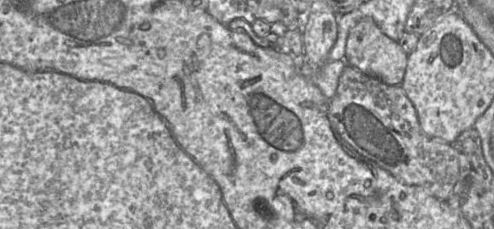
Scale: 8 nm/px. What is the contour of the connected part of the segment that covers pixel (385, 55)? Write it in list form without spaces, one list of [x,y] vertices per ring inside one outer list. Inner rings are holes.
[[[371,18],[359,21],[350,31],[345,46],[344,61],[362,73],[375,77],[387,85],[401,85],[405,76],[408,54],[398,42],[382,33]]]

